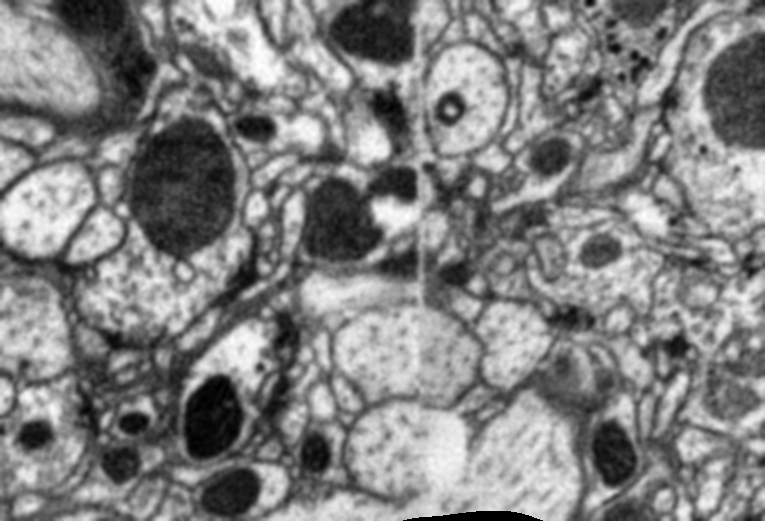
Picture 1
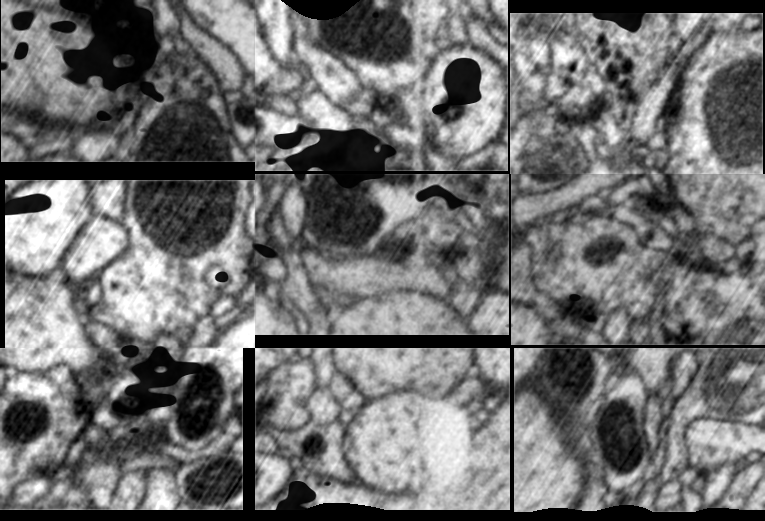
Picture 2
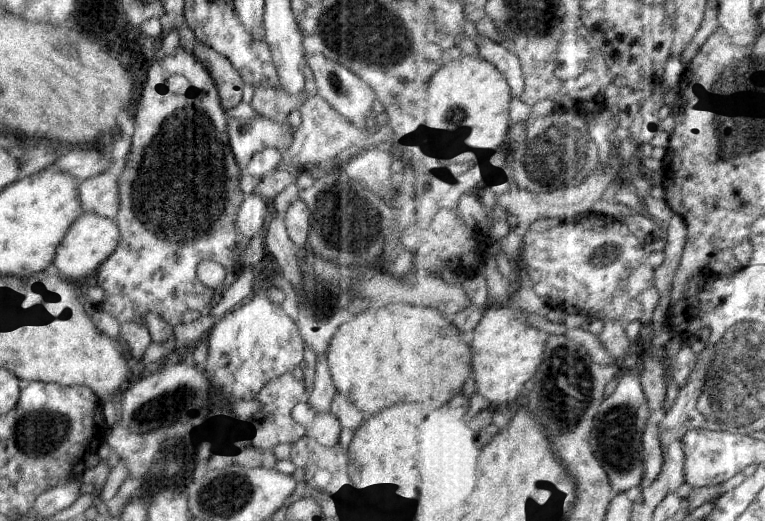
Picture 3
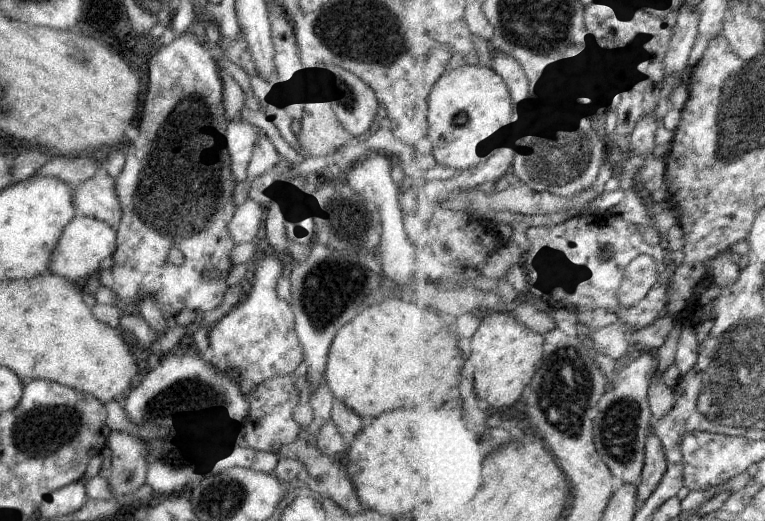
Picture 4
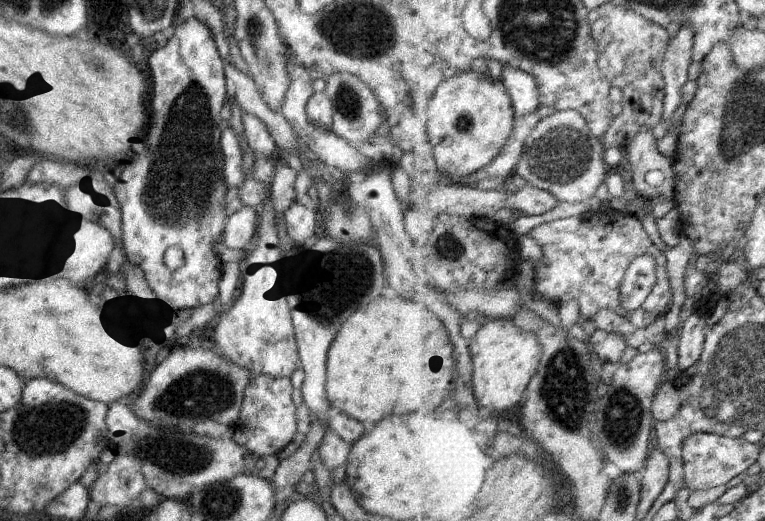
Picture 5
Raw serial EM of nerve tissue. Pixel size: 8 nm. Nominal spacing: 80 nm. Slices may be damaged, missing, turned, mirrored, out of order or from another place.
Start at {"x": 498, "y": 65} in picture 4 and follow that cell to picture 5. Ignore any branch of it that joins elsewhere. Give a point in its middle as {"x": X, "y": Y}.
{"x": 525, "y": 92}

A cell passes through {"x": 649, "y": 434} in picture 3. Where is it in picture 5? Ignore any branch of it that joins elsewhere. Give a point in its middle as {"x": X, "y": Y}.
{"x": 654, "y": 479}

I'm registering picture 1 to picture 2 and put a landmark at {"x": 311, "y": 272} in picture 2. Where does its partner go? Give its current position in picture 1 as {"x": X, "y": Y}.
{"x": 313, "y": 284}

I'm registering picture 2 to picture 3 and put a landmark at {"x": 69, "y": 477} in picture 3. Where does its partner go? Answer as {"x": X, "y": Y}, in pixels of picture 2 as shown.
{"x": 57, "y": 466}

